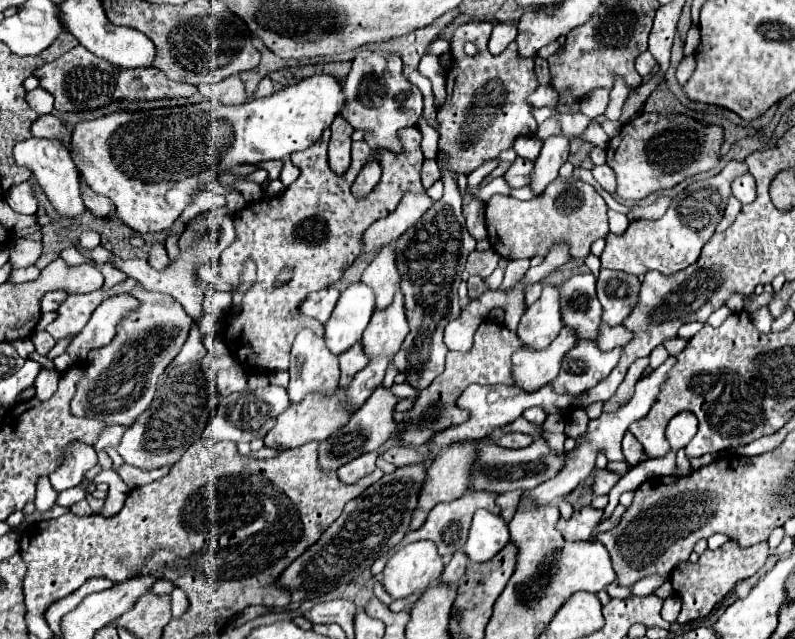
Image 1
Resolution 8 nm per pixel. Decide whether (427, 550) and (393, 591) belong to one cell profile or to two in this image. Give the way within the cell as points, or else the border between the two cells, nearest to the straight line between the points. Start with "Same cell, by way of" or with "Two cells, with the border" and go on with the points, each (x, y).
Same cell, by way of (407, 563), (400, 590)

